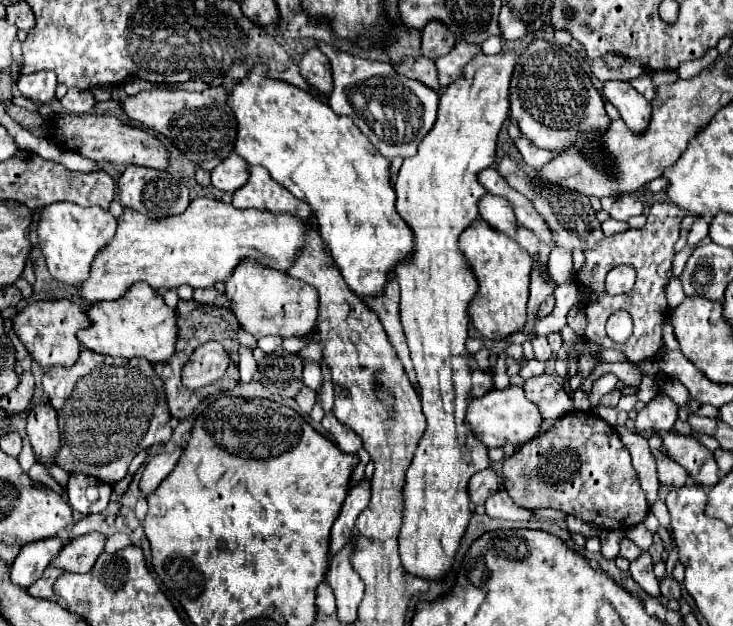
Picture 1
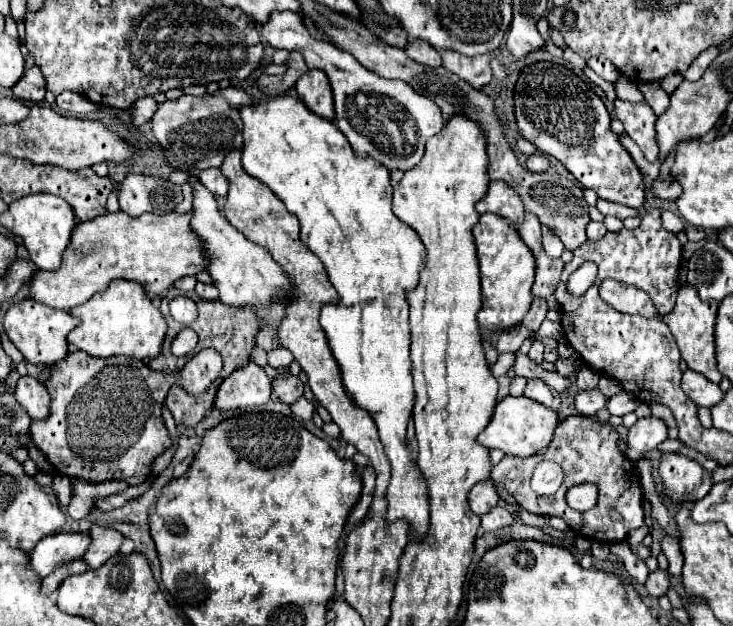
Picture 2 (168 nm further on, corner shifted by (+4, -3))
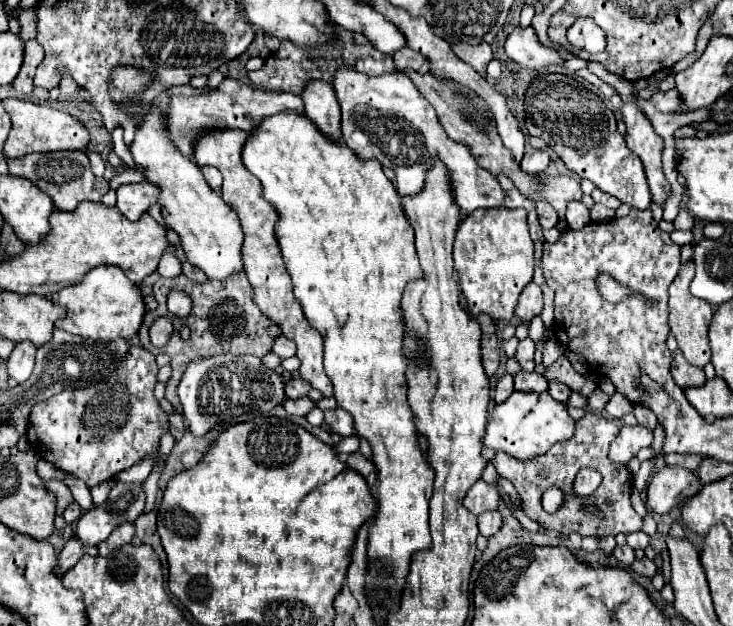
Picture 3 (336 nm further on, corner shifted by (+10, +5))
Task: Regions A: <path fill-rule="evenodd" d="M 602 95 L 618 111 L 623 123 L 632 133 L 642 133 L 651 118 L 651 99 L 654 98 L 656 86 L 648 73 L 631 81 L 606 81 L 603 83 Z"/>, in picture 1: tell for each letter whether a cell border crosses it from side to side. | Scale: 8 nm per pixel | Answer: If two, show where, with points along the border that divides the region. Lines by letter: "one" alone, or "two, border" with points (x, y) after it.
A: two, border (629, 81), (638, 92), (650, 101)

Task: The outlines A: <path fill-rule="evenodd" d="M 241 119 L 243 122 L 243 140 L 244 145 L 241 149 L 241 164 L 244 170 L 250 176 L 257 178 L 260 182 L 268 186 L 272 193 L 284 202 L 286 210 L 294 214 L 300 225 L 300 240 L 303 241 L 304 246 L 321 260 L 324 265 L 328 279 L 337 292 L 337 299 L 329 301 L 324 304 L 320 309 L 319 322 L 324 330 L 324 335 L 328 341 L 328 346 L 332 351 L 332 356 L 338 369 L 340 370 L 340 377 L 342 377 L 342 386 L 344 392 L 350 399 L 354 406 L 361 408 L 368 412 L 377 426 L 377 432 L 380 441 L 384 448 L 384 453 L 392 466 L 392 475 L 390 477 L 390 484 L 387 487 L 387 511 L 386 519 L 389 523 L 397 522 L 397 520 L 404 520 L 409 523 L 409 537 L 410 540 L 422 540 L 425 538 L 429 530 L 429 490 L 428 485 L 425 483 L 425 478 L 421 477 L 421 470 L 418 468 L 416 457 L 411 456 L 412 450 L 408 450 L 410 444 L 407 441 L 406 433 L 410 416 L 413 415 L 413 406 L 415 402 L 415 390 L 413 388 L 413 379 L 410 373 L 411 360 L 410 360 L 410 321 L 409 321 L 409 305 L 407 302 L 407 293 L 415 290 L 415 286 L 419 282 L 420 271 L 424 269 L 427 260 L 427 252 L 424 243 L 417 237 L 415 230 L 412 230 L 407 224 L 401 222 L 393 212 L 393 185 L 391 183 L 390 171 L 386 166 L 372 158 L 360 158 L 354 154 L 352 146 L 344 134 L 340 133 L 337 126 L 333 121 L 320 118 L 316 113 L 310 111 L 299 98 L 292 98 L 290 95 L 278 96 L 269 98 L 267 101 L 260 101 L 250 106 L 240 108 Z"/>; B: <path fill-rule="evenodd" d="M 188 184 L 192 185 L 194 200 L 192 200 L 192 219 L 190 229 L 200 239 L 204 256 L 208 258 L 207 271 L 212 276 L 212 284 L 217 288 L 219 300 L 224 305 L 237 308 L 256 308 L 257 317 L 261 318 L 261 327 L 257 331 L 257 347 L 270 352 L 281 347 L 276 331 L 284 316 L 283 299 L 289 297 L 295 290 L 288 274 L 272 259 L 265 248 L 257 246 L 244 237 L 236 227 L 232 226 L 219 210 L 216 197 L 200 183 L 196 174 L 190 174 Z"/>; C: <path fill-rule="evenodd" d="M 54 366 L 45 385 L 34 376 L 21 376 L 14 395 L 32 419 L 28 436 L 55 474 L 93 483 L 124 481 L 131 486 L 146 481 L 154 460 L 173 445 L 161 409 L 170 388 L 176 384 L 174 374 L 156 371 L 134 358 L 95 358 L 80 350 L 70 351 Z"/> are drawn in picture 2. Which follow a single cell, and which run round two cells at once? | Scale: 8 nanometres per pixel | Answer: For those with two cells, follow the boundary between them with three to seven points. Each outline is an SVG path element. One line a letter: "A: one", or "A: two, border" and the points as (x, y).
A: one
B: one
C: two, border (45, 385), (49, 395), (47, 415), (42, 419), (32, 421)

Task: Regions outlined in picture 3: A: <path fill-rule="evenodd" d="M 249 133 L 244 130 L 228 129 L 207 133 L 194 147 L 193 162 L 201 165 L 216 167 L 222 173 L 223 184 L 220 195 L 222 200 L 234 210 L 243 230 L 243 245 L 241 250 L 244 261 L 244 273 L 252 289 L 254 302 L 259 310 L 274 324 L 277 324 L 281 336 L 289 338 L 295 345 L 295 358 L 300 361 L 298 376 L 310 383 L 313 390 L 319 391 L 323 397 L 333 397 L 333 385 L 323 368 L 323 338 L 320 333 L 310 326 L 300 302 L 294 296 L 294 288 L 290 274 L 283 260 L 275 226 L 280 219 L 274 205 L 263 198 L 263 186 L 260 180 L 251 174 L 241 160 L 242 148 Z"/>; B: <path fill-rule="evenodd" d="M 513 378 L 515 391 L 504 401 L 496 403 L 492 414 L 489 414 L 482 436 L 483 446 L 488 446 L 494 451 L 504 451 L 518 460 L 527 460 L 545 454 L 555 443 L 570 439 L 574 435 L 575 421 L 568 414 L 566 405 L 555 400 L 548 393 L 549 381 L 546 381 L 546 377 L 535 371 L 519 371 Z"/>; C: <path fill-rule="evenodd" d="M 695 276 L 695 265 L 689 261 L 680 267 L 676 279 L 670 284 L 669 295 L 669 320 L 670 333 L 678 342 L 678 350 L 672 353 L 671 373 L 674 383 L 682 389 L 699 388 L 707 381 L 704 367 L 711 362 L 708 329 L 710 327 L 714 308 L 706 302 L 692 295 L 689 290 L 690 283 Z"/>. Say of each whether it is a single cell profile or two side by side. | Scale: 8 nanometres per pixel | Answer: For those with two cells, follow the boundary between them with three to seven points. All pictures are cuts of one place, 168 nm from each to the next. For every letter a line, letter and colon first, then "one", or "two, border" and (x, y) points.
A: one
B: two, border (515, 391), (531, 392), (547, 393)
C: two, border (678, 348), (692, 365), (703, 368)

